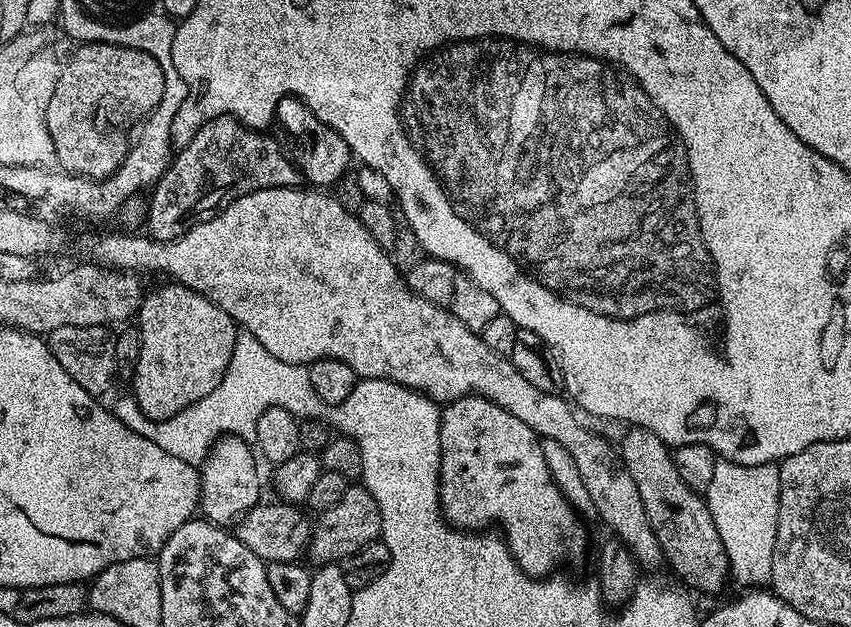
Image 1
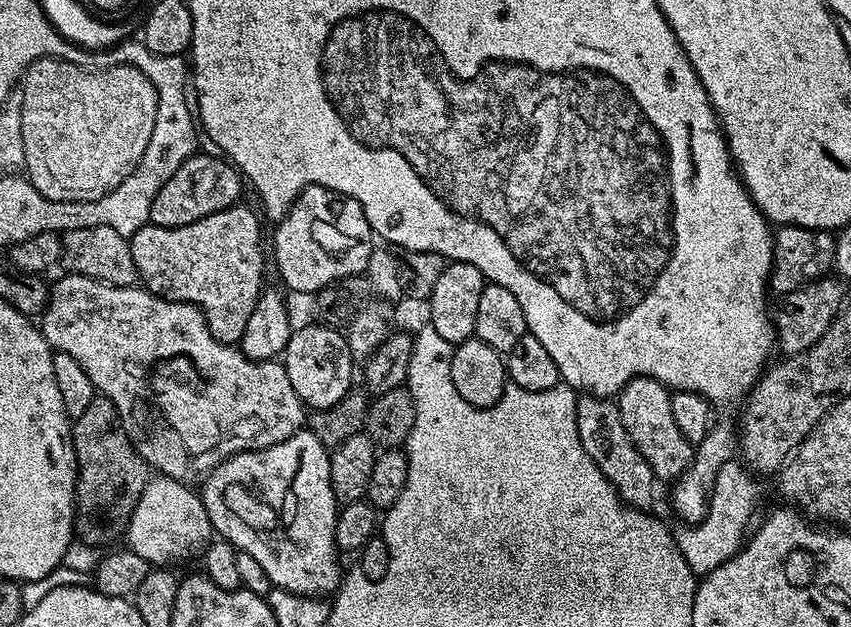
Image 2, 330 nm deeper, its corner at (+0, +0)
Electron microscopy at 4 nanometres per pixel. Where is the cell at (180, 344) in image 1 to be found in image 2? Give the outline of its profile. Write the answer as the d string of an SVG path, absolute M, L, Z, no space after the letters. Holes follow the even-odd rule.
M237 202L226 210L206 214L206 218L198 218L198 222L190 222L186 226L163 228L151 222L145 224L130 237L139 283L164 300L183 300L185 304L193 304L204 313L210 334L214 334L218 342L239 345L246 322L254 311L265 283L264 252L260 249L261 217L257 216L244 202Z

